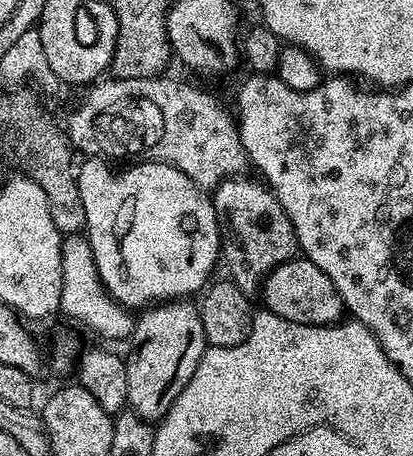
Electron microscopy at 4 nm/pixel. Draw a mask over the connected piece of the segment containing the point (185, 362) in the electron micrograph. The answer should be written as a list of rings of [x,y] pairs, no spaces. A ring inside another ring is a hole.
[[[167,302],[136,317],[129,356],[124,357],[127,370],[128,407],[135,415],[159,422],[171,410],[175,398],[187,386],[206,350],[200,311],[189,302]]]

